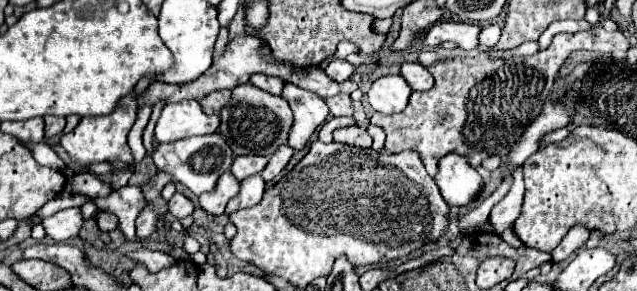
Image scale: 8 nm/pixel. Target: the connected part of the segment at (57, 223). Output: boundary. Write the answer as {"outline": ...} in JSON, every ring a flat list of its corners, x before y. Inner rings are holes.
{"outline":[[66,209,66,211,58,211,56,215,46,217,42,221,42,227,46,229,46,235,50,239,60,243,70,237,76,237,82,223,84,223,84,219,82,219,80,209]]}

